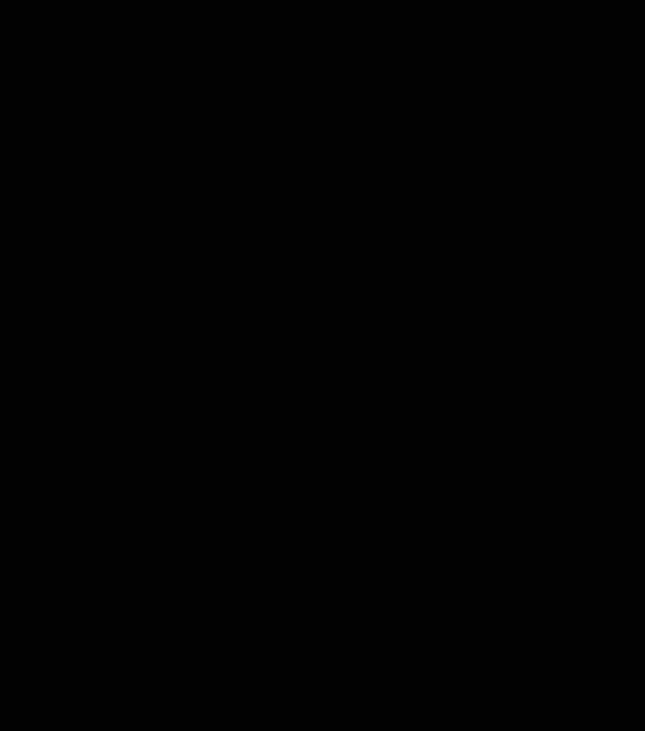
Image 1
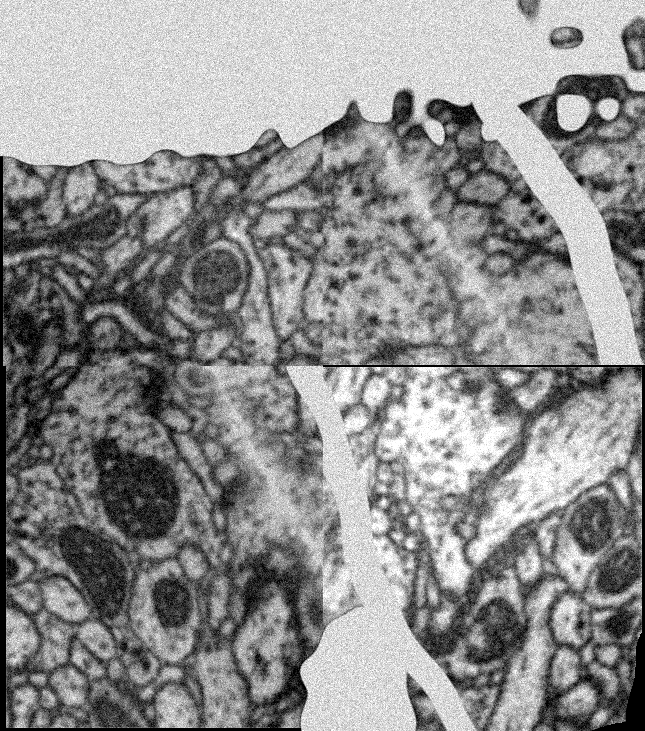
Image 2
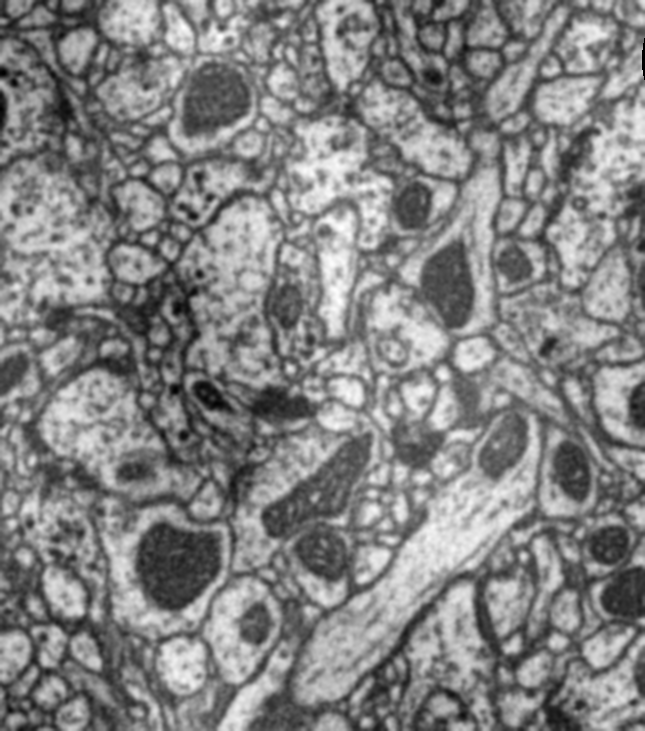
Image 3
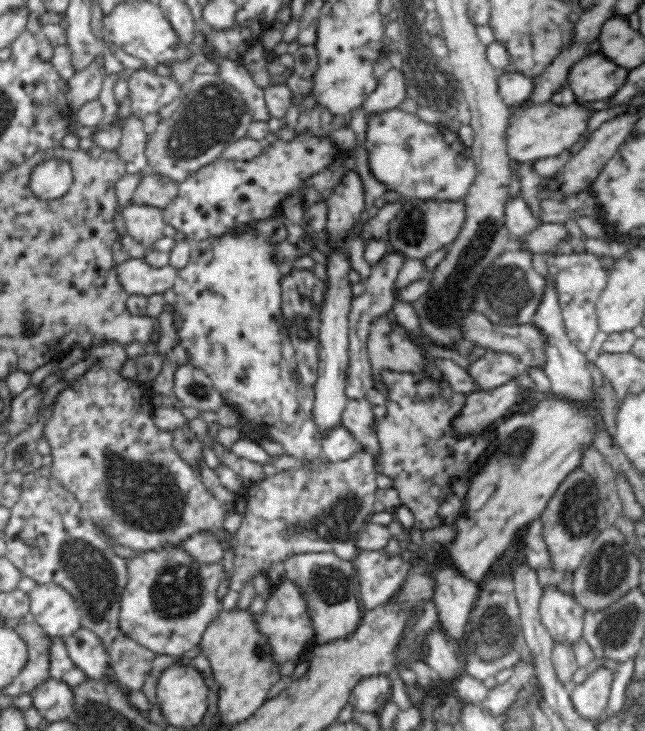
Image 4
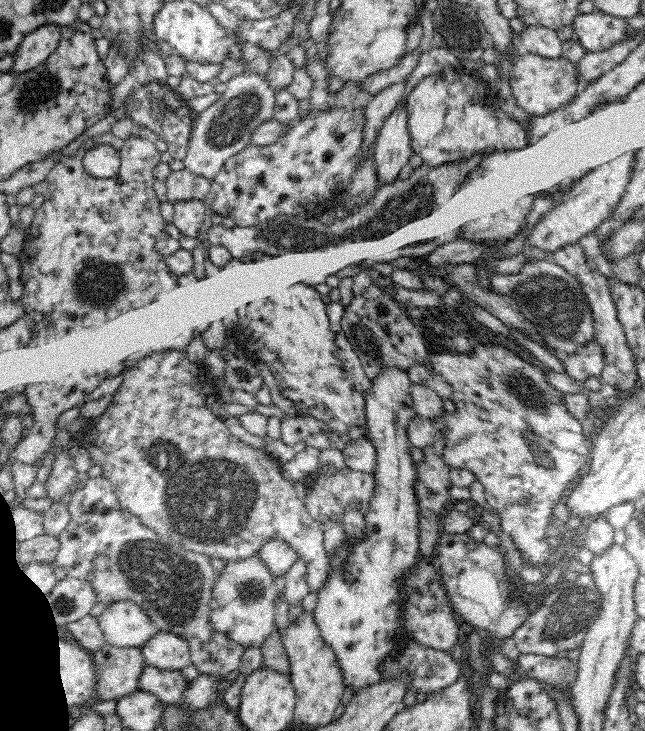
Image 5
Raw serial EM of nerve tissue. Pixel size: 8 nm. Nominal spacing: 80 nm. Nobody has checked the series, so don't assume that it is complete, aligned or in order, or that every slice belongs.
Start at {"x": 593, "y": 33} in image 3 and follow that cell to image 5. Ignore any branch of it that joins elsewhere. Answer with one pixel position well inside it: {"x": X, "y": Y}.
{"x": 596, "y": 31}

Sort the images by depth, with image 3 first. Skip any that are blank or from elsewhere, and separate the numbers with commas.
3, 4, 2, 5

